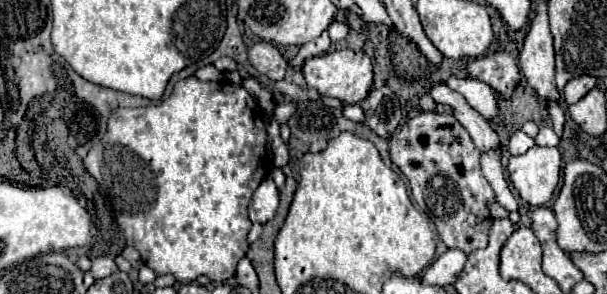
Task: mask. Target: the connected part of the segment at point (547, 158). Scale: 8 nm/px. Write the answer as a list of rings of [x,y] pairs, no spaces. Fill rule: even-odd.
[[[534,145],[524,155],[510,157],[510,181],[528,205],[540,207],[552,199],[558,187],[560,165],[560,151],[556,147]]]

